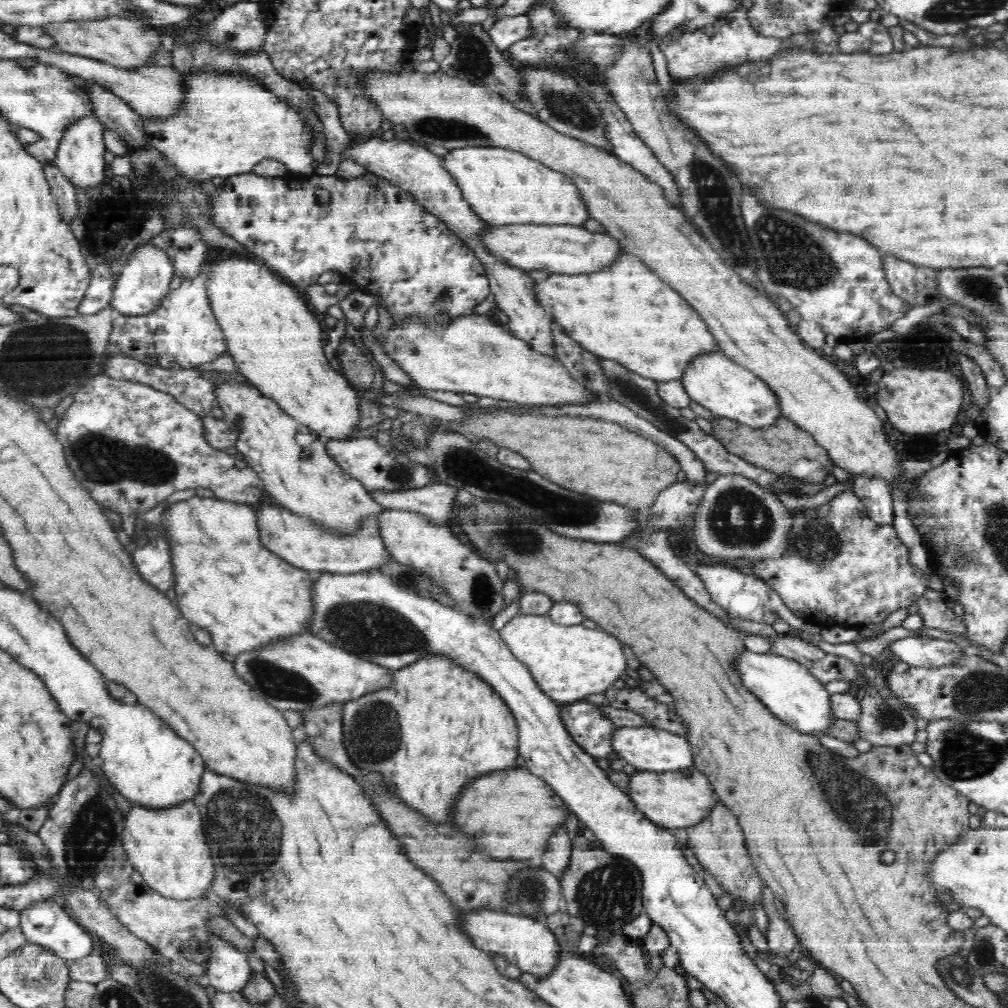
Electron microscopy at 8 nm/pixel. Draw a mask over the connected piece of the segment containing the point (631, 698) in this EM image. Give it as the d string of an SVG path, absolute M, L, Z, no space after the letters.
M625 686L621 690L610 687L603 693L611 708L634 712L644 718L647 726L668 733L687 736L687 730L677 716L673 705L666 705L649 698L638 688Z

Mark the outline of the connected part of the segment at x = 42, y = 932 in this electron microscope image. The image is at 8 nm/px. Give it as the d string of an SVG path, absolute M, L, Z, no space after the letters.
M51 899L40 900L40 902L25 907L21 912L19 927L28 943L39 944L51 949L60 958L70 962L92 954L96 945L96 937L80 926L75 919L62 910L62 906Z

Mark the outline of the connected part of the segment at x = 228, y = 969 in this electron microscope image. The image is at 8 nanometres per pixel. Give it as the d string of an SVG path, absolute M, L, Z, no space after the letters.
M214 934L210 936L208 960L205 976L209 984L220 992L241 992L252 978L247 955Z

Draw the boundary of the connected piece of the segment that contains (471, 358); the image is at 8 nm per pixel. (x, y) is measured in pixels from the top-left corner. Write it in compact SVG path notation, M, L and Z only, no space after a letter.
M484 315L471 317L456 317L456 322L448 326L448 330L428 330L424 321L416 322L416 318L408 318L404 326L392 326L385 332L384 342L379 342L381 349L401 368L412 380L417 388L428 390L444 390L444 392L468 392L479 396L490 396L498 400L518 402L529 405L564 405L580 404L584 401L599 400L598 394L578 382L567 371L555 356L542 355L534 351L523 339L516 338L506 327L494 324Z

